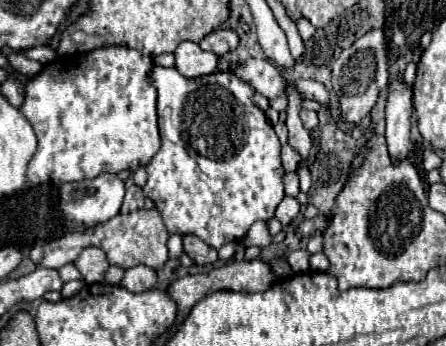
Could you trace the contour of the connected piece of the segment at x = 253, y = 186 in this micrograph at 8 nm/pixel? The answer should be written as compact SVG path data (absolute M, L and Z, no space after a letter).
M154 67L150 79L158 89L158 127L162 147L146 165L146 197L154 201L168 233L196 235L214 249L220 249L224 243L244 239L252 223L274 217L274 209L284 197L280 141L264 111L252 103L252 87L236 79L230 71L216 71L188 79L180 75L176 67Z

